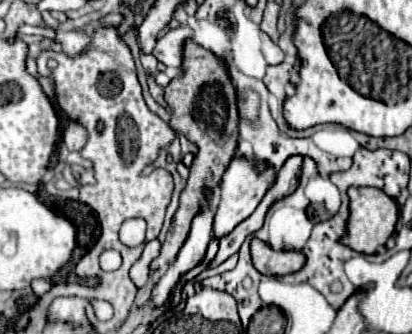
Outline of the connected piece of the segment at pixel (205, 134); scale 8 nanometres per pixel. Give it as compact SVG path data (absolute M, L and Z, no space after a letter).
M190 38L184 42L182 72L166 86L164 98L166 98L168 106L172 108L170 126L176 132L182 132L190 142L194 142L198 146L198 154L190 168L188 184L186 184L184 192L180 194L180 208L174 214L174 222L162 244L162 252L156 260L152 260L150 270L158 270L176 258L178 250L182 248L182 244L190 232L192 218L196 216L196 212L200 210L200 204L204 202L202 188L216 188L220 184L224 170L228 168L230 160L236 154L236 140L238 140L236 86L230 80L228 68L216 54L198 46Z

